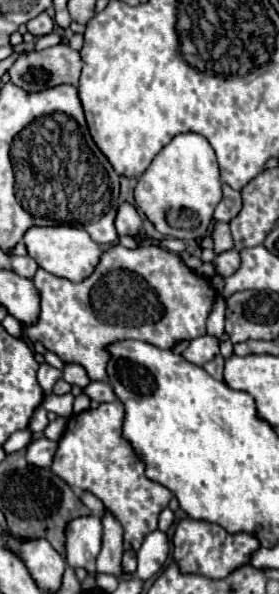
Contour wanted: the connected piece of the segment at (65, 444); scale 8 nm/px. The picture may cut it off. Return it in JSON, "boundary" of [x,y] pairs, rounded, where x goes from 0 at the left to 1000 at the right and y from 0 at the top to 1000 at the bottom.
{"boundary":[[[434,673],[362,680],[348,690],[262,697],[233,731],[211,741],[183,791],[262,825],[319,825],[341,832],[434,879],[455,912],[470,912],[470,919],[491,926],[513,902],[563,892],[570,862],[599,855],[620,832],[591,818],[520,801],[513,774],[441,737],[441,704],[412,707],[412,697],[448,697]]]}

